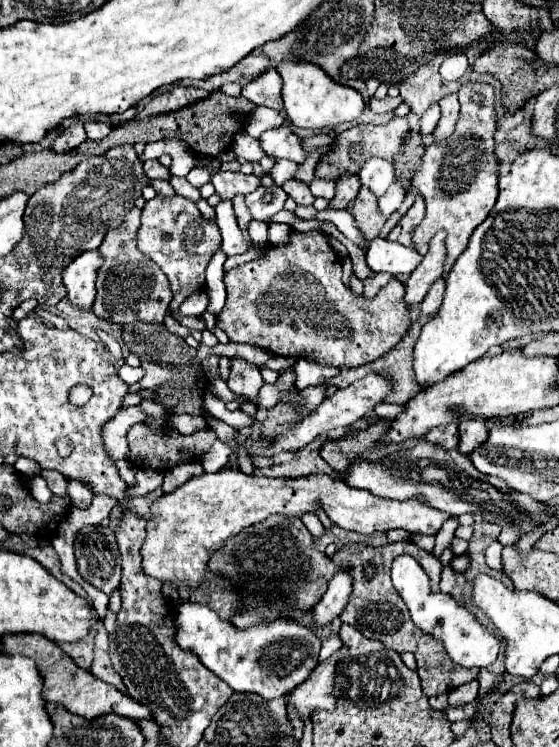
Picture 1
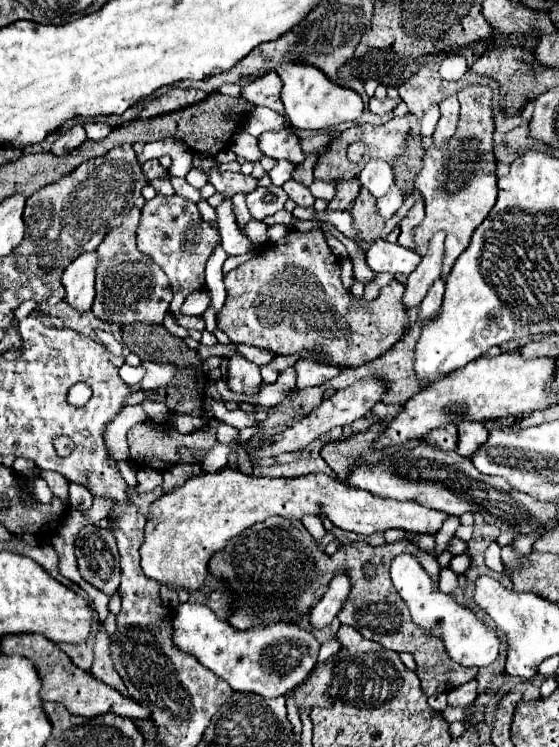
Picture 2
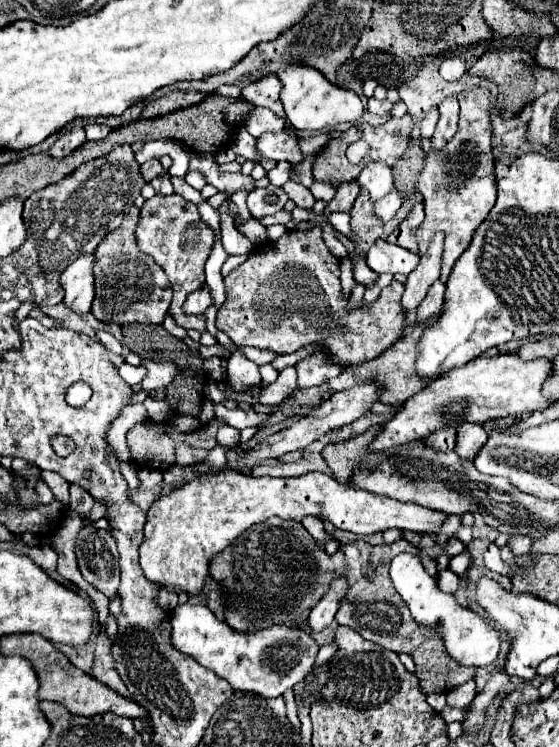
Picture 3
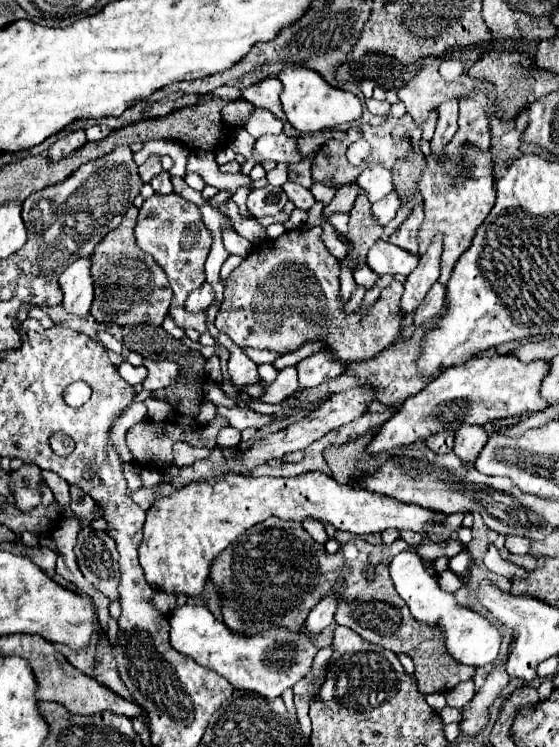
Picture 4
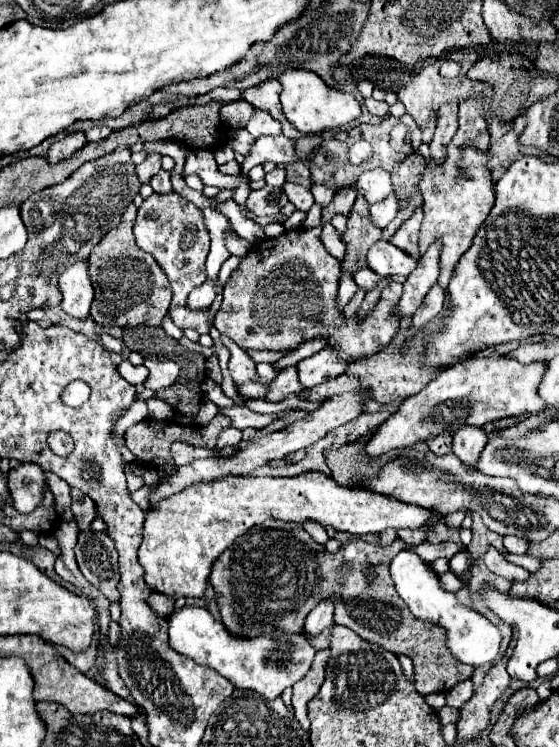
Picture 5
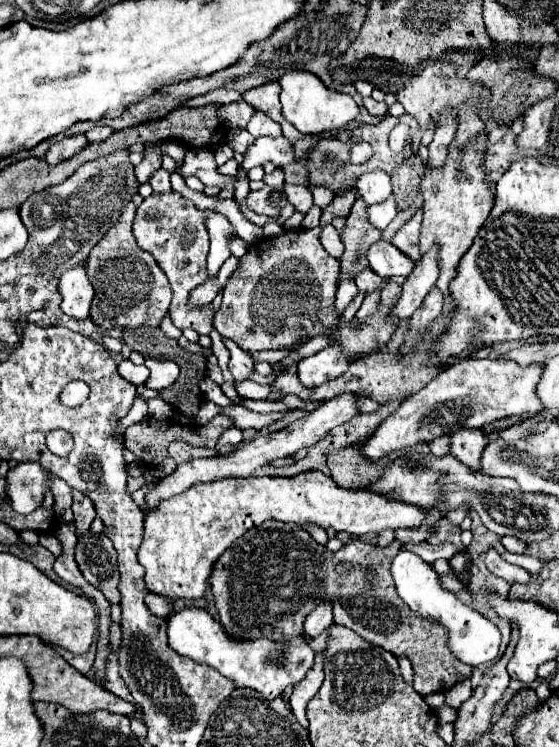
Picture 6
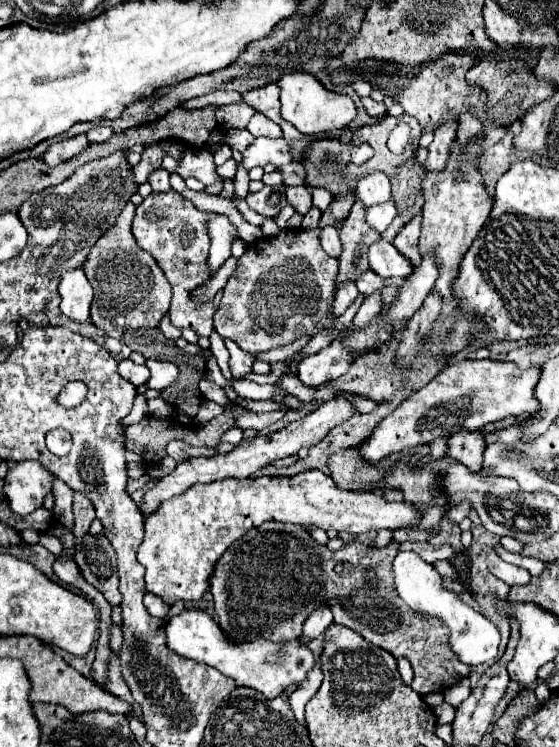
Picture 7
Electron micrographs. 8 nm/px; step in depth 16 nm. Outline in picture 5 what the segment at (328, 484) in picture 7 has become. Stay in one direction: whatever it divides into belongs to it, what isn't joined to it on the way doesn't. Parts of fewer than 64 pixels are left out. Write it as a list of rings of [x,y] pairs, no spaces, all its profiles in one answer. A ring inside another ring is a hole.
[[[304,472],[294,478],[242,478],[242,476],[228,476],[224,480],[204,482],[204,484],[192,484],[184,492],[178,492],[176,496],[170,496],[168,500],[160,500],[156,508],[146,512],[144,522],[144,540],[138,548],[138,560],[146,570],[146,584],[152,592],[166,594],[170,598],[200,598],[206,590],[208,576],[212,570],[214,560],[246,530],[250,530],[256,524],[262,524],[268,518],[284,520],[284,522],[318,522],[324,528],[332,526],[334,530],[344,530],[354,536],[362,536],[368,532],[382,532],[386,528],[422,528],[424,522],[430,518],[430,512],[426,508],[406,504],[400,500],[386,498],[382,494],[370,492],[366,488],[340,488],[334,484],[332,478],[324,478],[322,472]]]

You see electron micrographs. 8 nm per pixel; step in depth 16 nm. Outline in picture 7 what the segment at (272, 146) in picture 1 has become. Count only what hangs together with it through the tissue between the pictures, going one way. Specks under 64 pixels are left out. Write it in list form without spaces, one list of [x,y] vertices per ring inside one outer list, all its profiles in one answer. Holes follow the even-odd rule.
[[[256,138],[242,154],[242,164],[248,171],[254,166],[266,166],[266,164],[274,164],[276,168],[280,168],[288,162],[292,162],[292,154],[284,138],[278,140]]]

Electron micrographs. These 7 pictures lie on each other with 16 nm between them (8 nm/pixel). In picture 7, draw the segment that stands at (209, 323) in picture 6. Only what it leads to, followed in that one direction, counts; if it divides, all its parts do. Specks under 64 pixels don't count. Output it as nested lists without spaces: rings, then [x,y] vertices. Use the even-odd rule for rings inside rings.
[[[176,190],[168,192],[152,192],[140,206],[136,206],[136,216],[132,220],[132,234],[140,248],[152,254],[168,282],[172,284],[172,302],[170,302],[170,322],[184,330],[190,328],[198,332],[198,336],[210,336],[213,326],[213,316],[216,312],[213,301],[195,303],[191,294],[210,278],[208,270],[208,214],[200,212],[190,200],[186,200]]]

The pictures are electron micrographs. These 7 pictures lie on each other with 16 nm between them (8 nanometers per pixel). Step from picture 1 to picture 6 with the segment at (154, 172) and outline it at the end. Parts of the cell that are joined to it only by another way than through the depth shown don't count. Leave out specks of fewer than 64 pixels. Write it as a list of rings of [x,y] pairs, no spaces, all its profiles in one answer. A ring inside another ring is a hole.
[[[152,148],[152,150],[146,150],[146,152],[144,152],[144,160],[142,160],[138,166],[134,166],[136,180],[140,180],[140,184],[148,182],[148,178],[150,178],[156,170],[160,170],[162,157],[163,155],[158,148]]]

